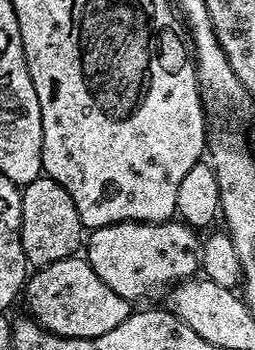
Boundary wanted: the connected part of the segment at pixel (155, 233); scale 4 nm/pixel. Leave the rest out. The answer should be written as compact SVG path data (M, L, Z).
M172 220L170 222L118 222L102 226L90 231L85 242L85 257L87 263L121 296L126 302L139 304L142 298L155 298L166 295L172 284L186 282L200 273L200 247L201 238L186 222Z

